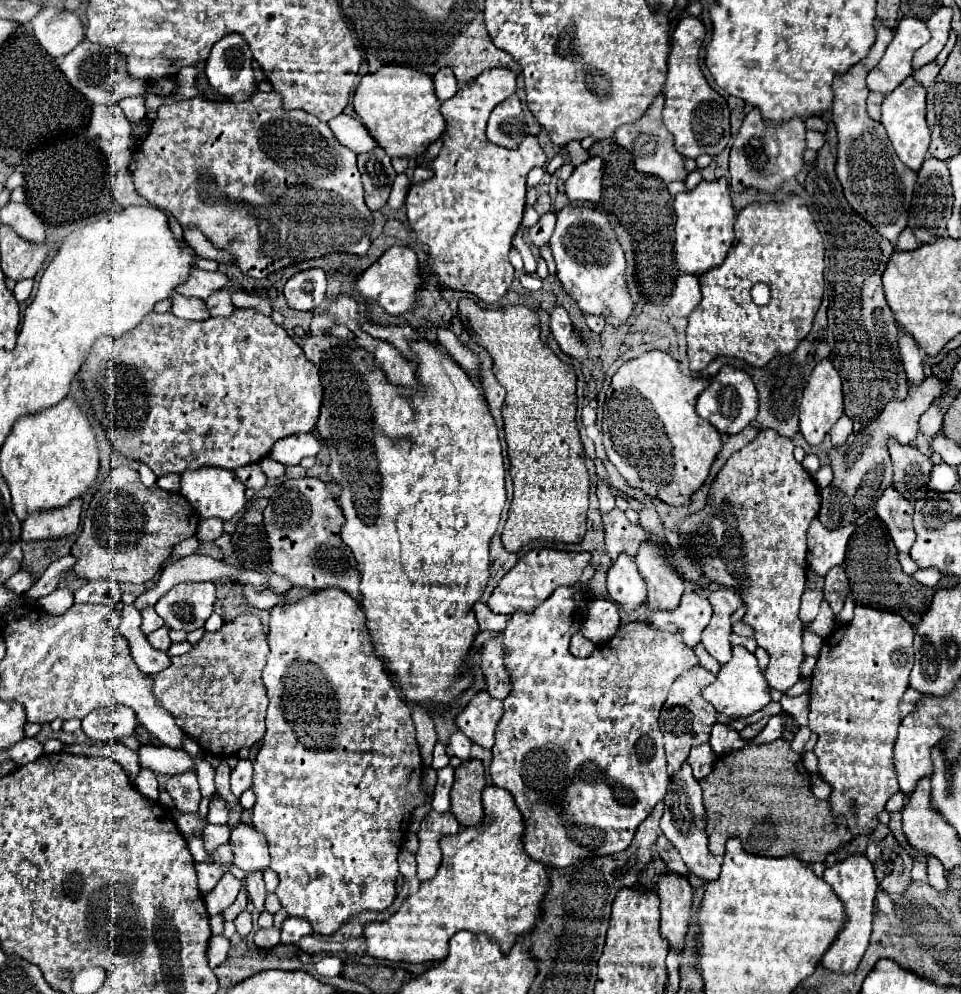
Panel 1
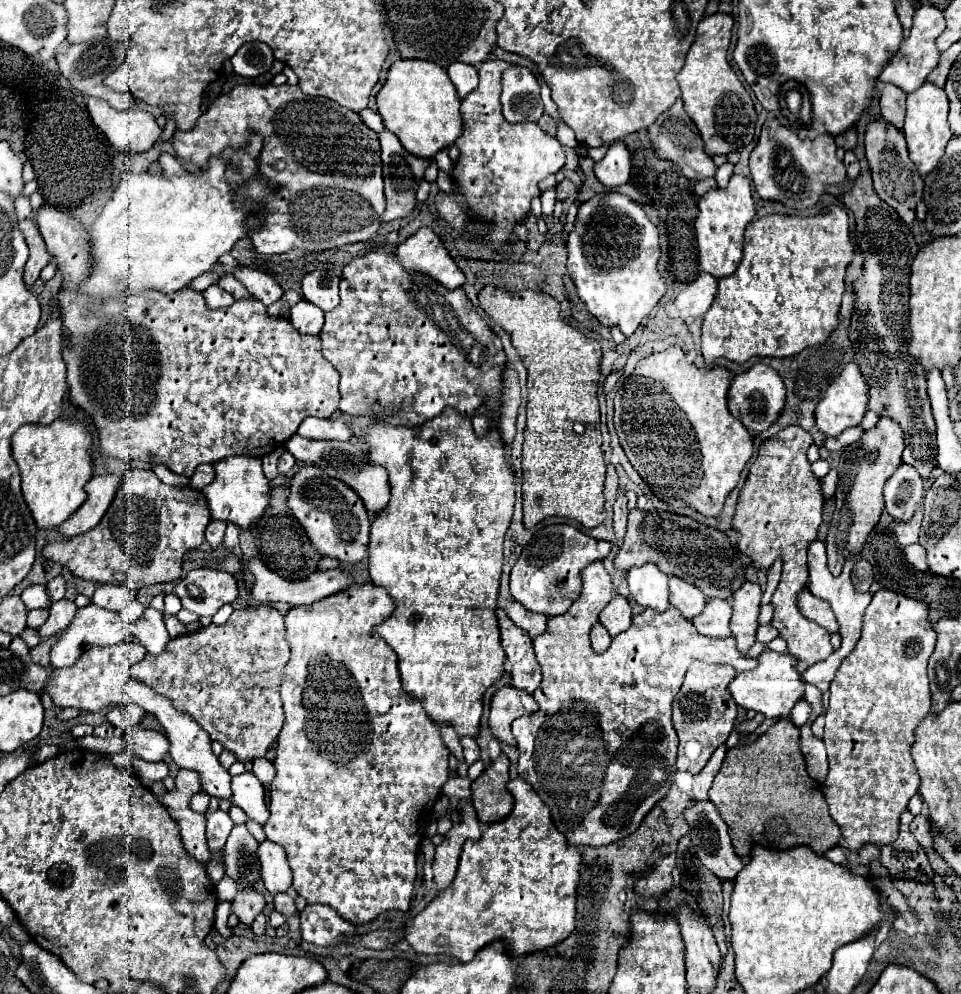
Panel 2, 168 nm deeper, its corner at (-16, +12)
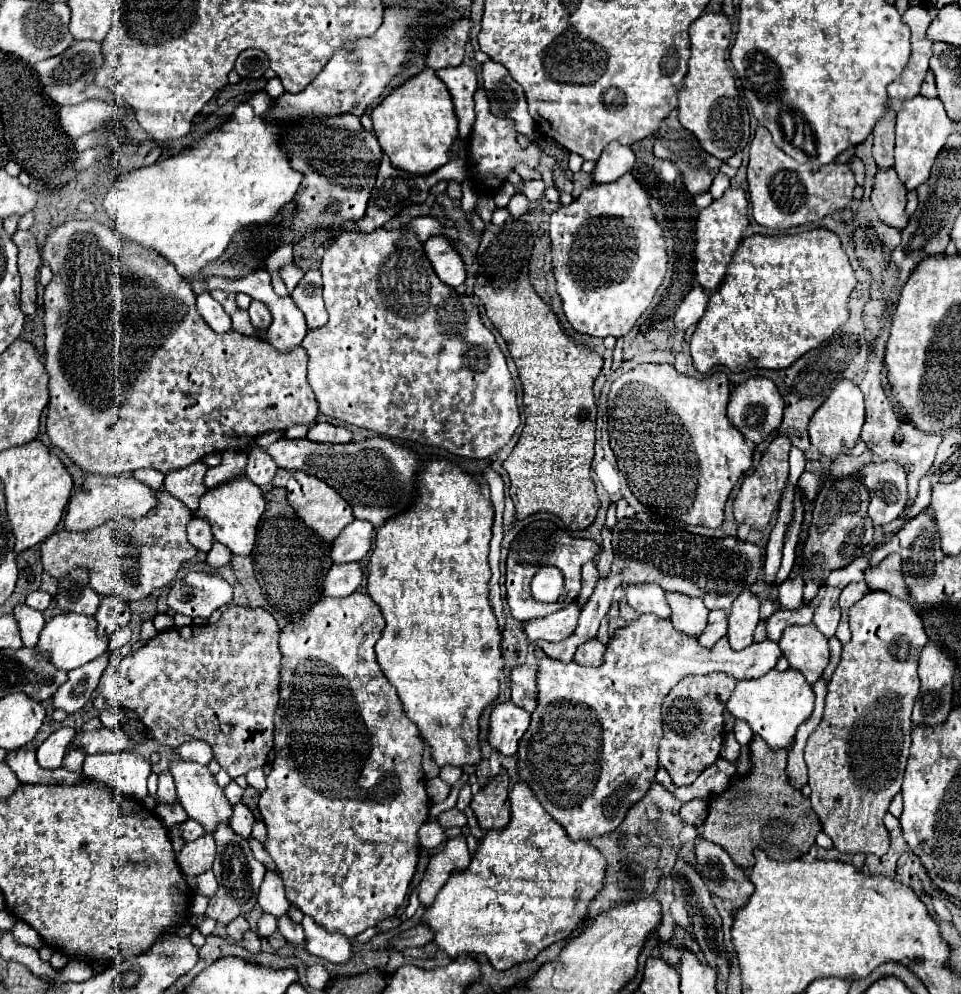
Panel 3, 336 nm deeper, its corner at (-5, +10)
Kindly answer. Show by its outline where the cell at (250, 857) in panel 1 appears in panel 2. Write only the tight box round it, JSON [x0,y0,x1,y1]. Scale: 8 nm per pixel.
[260,842,292,896]

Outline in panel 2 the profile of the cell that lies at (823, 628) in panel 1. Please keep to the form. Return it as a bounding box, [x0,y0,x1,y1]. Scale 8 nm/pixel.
[826,418,904,576]

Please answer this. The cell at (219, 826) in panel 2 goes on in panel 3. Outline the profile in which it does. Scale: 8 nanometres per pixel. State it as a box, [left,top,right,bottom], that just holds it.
[183,818,209,840]

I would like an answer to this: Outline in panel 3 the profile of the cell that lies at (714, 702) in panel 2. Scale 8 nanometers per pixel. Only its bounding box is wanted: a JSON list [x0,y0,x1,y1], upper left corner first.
[659,672,737,786]

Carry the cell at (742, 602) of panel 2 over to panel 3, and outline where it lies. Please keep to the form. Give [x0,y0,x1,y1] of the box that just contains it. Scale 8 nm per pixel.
[727,590,759,650]

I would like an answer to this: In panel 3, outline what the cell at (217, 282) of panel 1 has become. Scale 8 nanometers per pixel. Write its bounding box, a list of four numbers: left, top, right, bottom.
[249,300,271,330]

